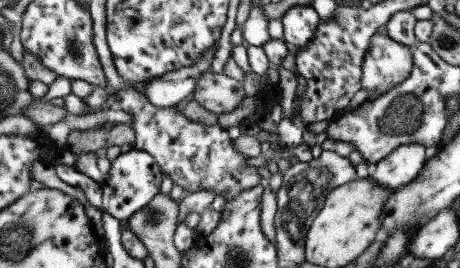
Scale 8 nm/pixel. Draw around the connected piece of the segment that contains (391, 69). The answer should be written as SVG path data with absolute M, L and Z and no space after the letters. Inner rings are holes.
M379 32L372 35L362 63L361 75L361 89L370 93L367 101L372 101L379 95L389 93L396 88L396 85L400 85L404 79L408 79L408 75L412 71L412 51L413 48L392 40L388 35Z

